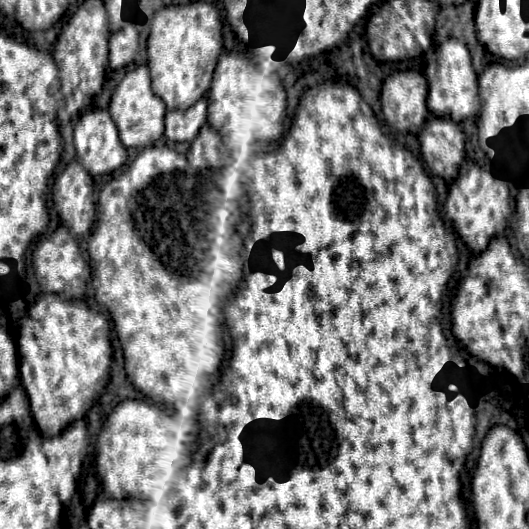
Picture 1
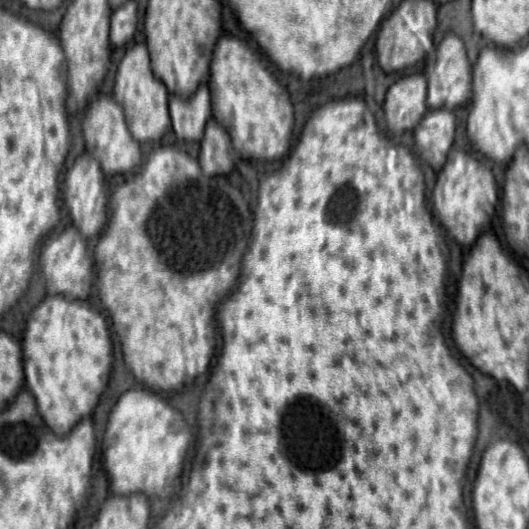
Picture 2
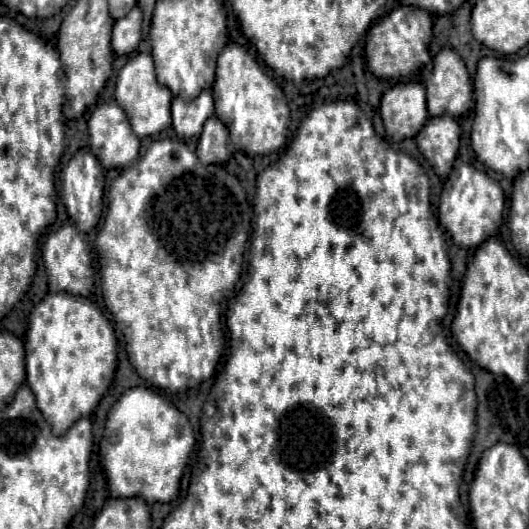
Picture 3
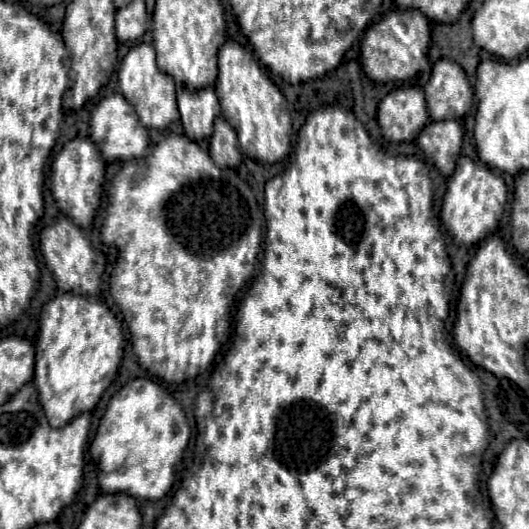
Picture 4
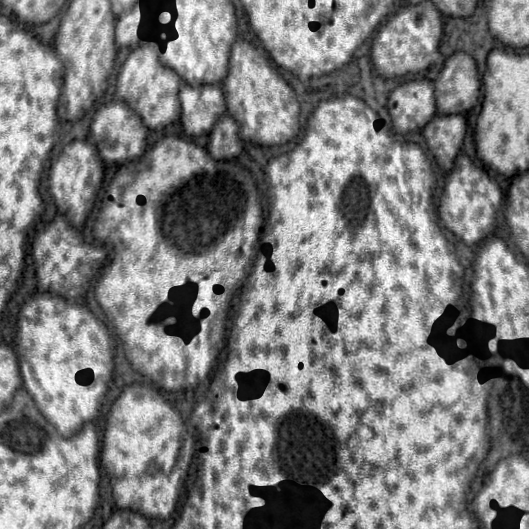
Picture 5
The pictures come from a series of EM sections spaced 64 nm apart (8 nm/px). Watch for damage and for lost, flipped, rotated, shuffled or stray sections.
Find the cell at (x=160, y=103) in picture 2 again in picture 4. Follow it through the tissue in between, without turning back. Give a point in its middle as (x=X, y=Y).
(x=153, y=93)

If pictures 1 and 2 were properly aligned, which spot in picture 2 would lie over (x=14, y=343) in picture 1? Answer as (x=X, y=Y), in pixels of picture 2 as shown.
(x=17, y=345)

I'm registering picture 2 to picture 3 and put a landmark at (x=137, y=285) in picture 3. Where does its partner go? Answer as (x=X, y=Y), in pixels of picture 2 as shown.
(x=135, y=289)

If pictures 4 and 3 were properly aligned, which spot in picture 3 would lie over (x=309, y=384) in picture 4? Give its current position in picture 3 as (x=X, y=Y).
(x=305, y=390)

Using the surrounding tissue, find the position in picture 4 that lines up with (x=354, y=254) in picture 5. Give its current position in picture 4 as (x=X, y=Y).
(x=359, y=271)

